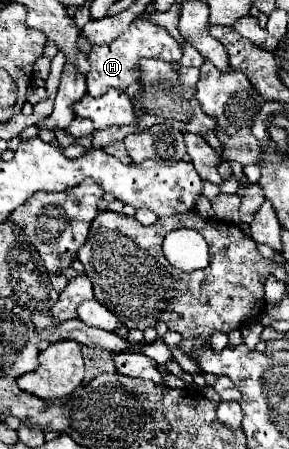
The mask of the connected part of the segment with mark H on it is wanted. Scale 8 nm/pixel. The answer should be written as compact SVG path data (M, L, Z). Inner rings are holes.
M135 19L127 33L115 39L111 45L93 47L89 53L91 71L87 73L87 93L91 97L99 97L107 93L107 89L121 89L125 91L131 83L139 79L139 61L145 57L161 59L161 61L179 61L183 55L183 47L167 33L167 29L149 23L147 19Z

